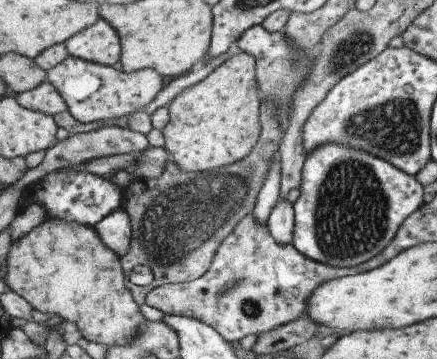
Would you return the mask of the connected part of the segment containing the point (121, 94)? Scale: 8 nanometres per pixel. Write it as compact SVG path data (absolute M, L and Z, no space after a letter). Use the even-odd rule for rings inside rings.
M68 55L54 68L45 72L48 81L66 103L70 116L79 123L116 119L144 109L148 102L162 90L162 77L151 68L132 72L116 70L110 65L101 65Z

